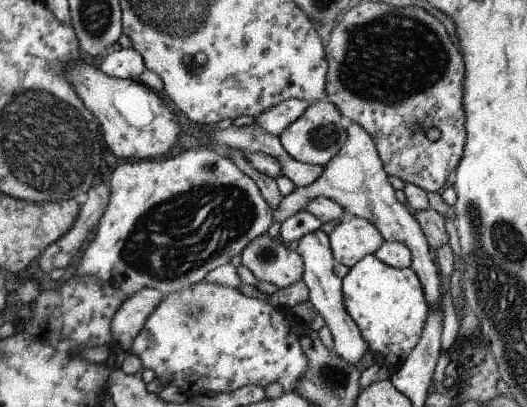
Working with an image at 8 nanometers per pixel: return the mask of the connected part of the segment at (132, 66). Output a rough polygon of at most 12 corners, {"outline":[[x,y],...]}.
{"outline":[[122,47],[104,57],[108,76],[136,81],[147,68],[139,52]]}

